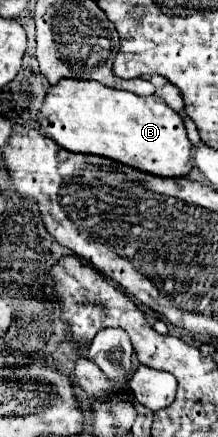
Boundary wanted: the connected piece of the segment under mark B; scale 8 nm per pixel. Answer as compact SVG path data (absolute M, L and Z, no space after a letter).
M61 78L57 84L49 86L43 106L37 114L37 122L39 122L39 130L45 136L49 136L59 146L71 152L107 156L111 160L135 166L143 172L157 174L157 176L173 176L173 178L187 176L193 168L193 158L191 158L193 146L189 144L189 138L185 134L183 120L157 96L137 96L133 92L109 88L97 80Z

